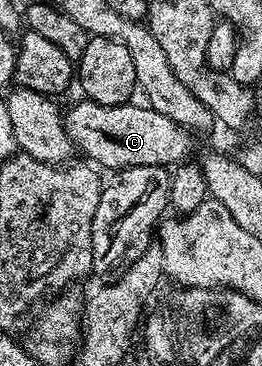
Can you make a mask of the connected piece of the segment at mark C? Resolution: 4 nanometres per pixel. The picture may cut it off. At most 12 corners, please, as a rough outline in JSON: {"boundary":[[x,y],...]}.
{"boundary":[[87,98],[64,112],[90,164],[168,168],[190,158],[190,132],[133,101]]}

